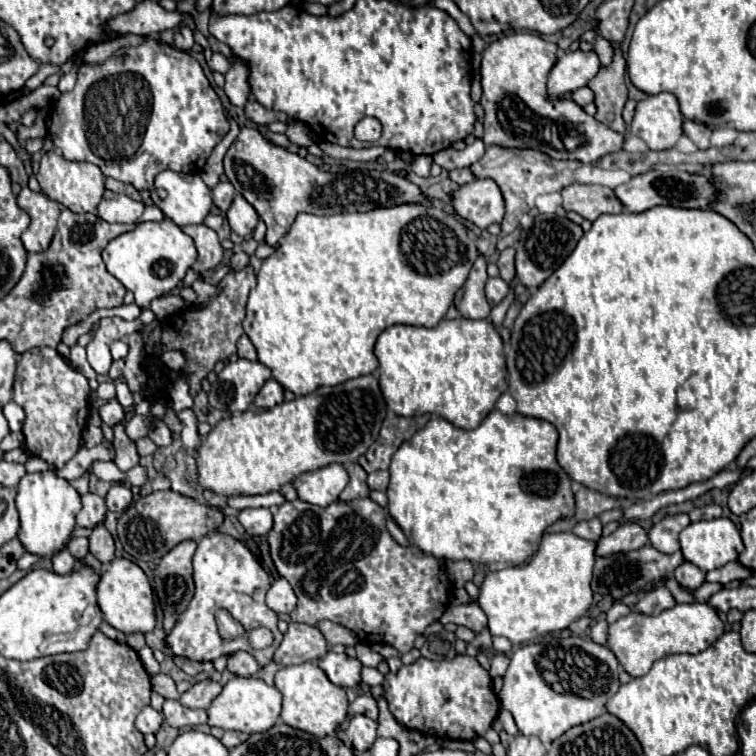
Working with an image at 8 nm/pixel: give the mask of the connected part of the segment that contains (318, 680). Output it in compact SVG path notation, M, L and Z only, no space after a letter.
M304 662L278 670L274 686L282 694L282 720L292 728L314 736L326 736L332 734L348 714L348 698L344 688L332 684L316 662Z

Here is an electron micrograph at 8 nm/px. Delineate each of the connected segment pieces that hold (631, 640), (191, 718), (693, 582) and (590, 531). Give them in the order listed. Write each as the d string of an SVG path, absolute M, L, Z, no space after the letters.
M676 604L670 610L660 614L646 616L640 612L630 612L628 616L616 620L608 628L606 646L614 652L620 666L632 676L644 676L656 660L662 660L670 654L698 654L716 642L724 632L724 624L718 618L716 610L708 604Z
M166 700L164 708L162 708L162 714L164 714L164 720L172 728L178 728L178 730L208 724L206 710L190 710L184 704L180 704L178 700Z
M684 562L684 564L678 566L678 570L674 572L674 578L678 580L680 586L688 588L690 592L694 592L694 590L698 590L698 588L706 582L706 572L698 570L698 568L696 568L694 564L690 564L690 562Z
M598 518L580 522L580 524L576 524L576 528L572 532L584 540L598 540L602 536L602 522Z

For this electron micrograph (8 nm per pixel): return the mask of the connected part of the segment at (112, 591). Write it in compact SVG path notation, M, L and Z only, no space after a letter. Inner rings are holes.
M114 558L112 568L102 574L98 582L98 606L104 614L104 620L114 626L116 630L130 634L148 634L156 628L156 610L154 610L154 594L150 580L142 572L140 566L136 566L130 560Z

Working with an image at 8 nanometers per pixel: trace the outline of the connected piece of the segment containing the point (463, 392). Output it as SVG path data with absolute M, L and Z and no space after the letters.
M444 318L436 328L396 324L386 328L378 336L374 354L380 362L378 382L380 382L386 408L396 416L412 418L422 414L436 414L440 418L446 418L450 424L458 428L472 430L494 408L498 396L508 390L502 338L498 336L490 320L466 320L466 318L446 320Z

